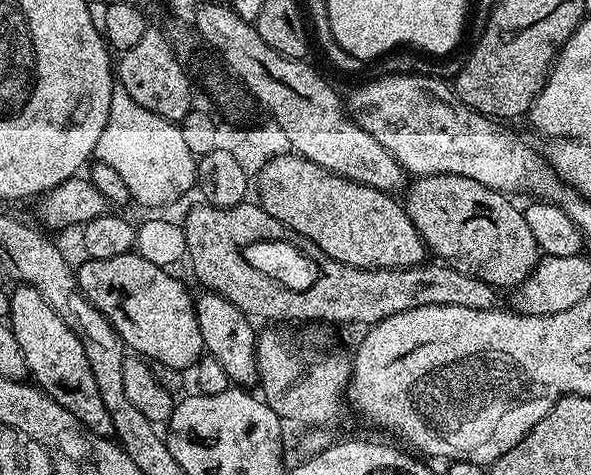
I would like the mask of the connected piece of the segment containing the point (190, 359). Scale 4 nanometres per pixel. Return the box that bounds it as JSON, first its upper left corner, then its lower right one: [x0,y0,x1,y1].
[77,252,204,372]

